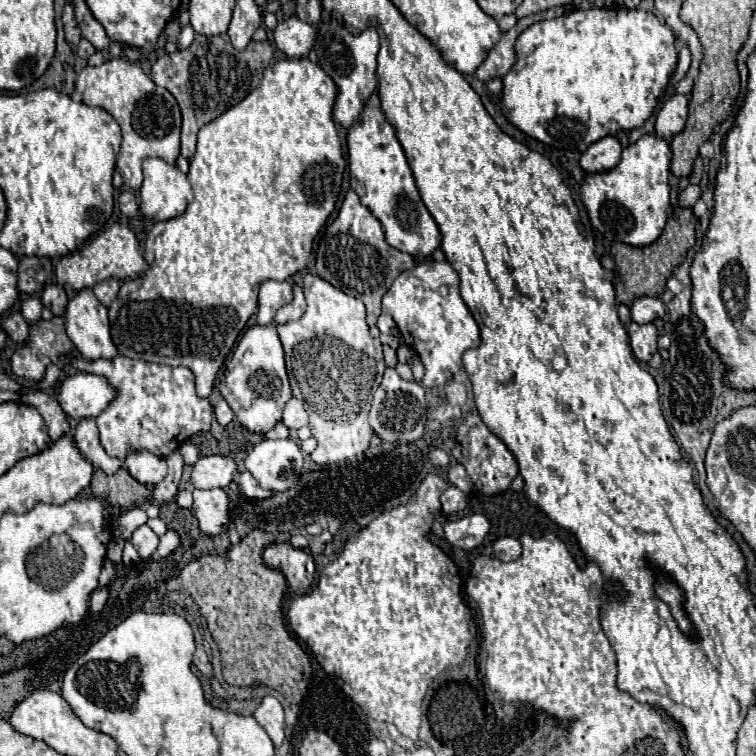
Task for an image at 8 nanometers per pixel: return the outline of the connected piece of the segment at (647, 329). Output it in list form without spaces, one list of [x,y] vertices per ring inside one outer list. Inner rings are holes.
[[[630,322],[626,326],[628,330],[628,336],[630,336],[630,346],[632,346],[632,352],[634,356],[640,360],[640,362],[648,362],[652,358],[652,354],[658,350],[658,330],[654,324],[634,324]]]

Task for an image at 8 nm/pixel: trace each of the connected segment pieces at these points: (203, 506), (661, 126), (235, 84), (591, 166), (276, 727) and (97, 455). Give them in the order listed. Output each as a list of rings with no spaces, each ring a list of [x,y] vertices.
[[[222,488],[212,490],[194,490],[192,511],[200,522],[200,530],[214,538],[228,530],[230,514],[228,514],[228,496]]]
[[[674,94],[670,100],[664,102],[662,110],[656,116],[656,134],[662,138],[672,138],[676,136],[688,116],[688,100],[684,94]]]
[[[196,34],[194,44],[186,50],[178,50],[170,56],[158,56],[152,66],[152,80],[164,86],[178,102],[182,110],[182,156],[188,160],[196,150],[198,130],[244,100],[262,80],[262,70],[274,62],[274,50],[270,42],[250,42],[246,50],[238,52],[226,34],[202,36]]]
[[[606,136],[588,146],[588,150],[580,158],[580,166],[584,168],[584,172],[604,172],[620,162],[620,152],[622,146],[618,138]]]
[[[274,696],[262,698],[260,706],[254,712],[254,718],[268,732],[274,746],[276,748],[282,746],[282,742],[284,742],[284,710],[282,710],[282,704]]]
[[[84,418],[78,422],[78,426],[74,430],[74,440],[76,440],[78,448],[86,454],[86,458],[94,464],[94,468],[102,468],[106,474],[114,474],[116,470],[122,468],[123,460],[110,458],[104,452],[104,448],[100,446],[98,426],[96,426],[94,418]]]

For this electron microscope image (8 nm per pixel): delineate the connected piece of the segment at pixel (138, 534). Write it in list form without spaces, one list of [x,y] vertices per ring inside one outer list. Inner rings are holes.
[[[146,524],[134,530],[130,542],[132,542],[132,546],[138,550],[138,554],[140,554],[142,560],[150,560],[150,556],[152,556],[152,554],[156,552],[156,548],[158,548],[158,536],[156,536],[156,534],[152,532],[152,528],[146,526]]]

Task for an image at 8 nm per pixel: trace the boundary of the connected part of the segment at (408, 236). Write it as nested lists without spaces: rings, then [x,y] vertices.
[[[372,92],[366,102],[358,122],[348,128],[346,140],[352,190],[360,196],[360,202],[374,214],[374,218],[380,220],[386,242],[400,252],[412,254],[414,258],[430,256],[440,246],[440,232],[418,194],[412,170],[396,138],[396,130],[386,120],[376,92]]]

